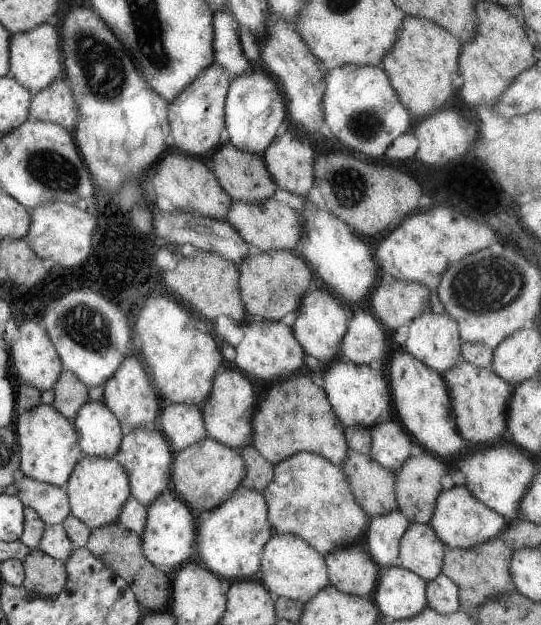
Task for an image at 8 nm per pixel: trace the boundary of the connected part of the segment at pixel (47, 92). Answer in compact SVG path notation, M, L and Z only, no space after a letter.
M54 80L33 95L29 119L54 122L72 132L80 120L80 113L67 81Z

